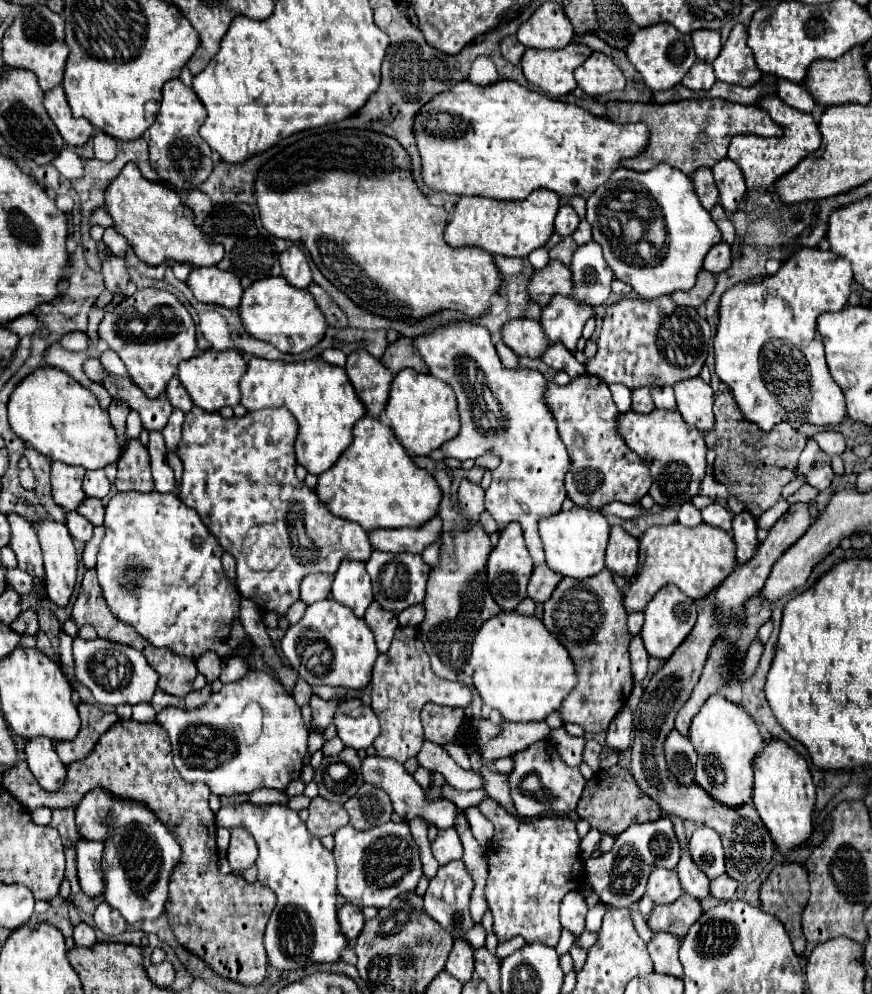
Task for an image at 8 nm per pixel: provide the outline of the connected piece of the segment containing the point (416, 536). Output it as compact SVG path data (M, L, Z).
M434 516L420 528L398 528L398 530L374 530L368 534L374 550L382 552L412 552L422 554L426 546L438 540L442 528L440 516Z

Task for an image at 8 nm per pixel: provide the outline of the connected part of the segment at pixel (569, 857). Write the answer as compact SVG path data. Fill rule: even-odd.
M492 798L482 800L480 810L496 828L496 834L486 850L486 860L490 868L488 882L486 882L486 902L494 914L494 934L498 942L506 942L514 936L522 936L526 942L540 940L548 946L556 946L562 932L558 920L560 902L568 890L578 890L578 878L586 878L584 864L580 862L582 856L580 856L580 838L576 832L576 824L570 818L518 820Z

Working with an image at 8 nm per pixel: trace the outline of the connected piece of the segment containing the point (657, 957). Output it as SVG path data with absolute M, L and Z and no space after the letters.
M656 932L648 942L648 952L654 962L654 972L682 978L682 964L678 960L680 940L666 932Z

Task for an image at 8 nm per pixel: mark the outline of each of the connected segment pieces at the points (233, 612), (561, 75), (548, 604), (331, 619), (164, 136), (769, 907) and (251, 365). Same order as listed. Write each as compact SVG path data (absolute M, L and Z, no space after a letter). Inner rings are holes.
M118 492L106 506L104 538L102 538L102 544L100 544L100 550L98 550L98 558L96 558L96 572L98 572L98 582L100 582L100 588L104 592L104 600L106 600L108 608L114 612L116 618L120 618L124 624L130 624L150 644L160 646L160 648L168 648L176 656L184 656L184 658L190 658L190 660L198 660L208 650L216 652L220 658L228 658L228 656L250 658L254 646L250 642L250 636L242 628L242 622L240 622L240 594L236 592L234 584L230 582L230 578L226 576L226 572L222 568L222 554L224 554L224 550L220 548L220 542L216 542L216 536L212 536L212 532L208 532L208 528L200 520L200 516L196 516L196 510L188 508L176 494L172 494L172 492L170 494Z
M572 42L562 50L526 50L522 70L530 84L558 98L576 88L574 70L586 62L592 50L586 44Z
M608 568L584 580L562 578L550 600L544 602L542 622L558 642L564 642L578 674L576 688L568 694L558 712L562 714L564 722L580 724L590 734L608 730L610 720L628 702L632 690L632 672L628 660L628 644L632 636L626 628L626 618L628 612L622 604L622 592L616 588Z
M332 598L308 606L304 618L286 632L282 652L290 666L310 686L344 686L350 690L362 690L370 684L372 668L378 656L374 634L366 622L356 618L350 608Z
M168 80L162 88L162 104L154 124L148 128L150 164L158 172L160 180L180 188L178 192L192 192L212 174L212 150L200 138L198 128L206 120L206 108L198 100L196 92L182 84L182 80Z
M784 862L780 866L776 866L768 880L762 884L762 890L760 890L760 900L762 900L762 910L764 912L770 912L774 914L776 918L782 920L782 924L786 926L790 938L792 938L792 944L794 944L794 950L798 956L804 956L806 952L806 940L804 940L804 934L802 934L802 926L800 926L800 916L808 904L808 892L810 892L810 886L808 886L808 876L806 876L806 870L800 866L800 864L790 864L790 862Z
M252 358L248 362L248 372L240 380L240 404L246 410L260 408L288 408L298 420L298 440L296 440L296 460L310 474L322 474L352 442L354 424L366 416L362 400L352 392L352 384L346 370L332 366L320 358L306 362L272 362L264 358Z

